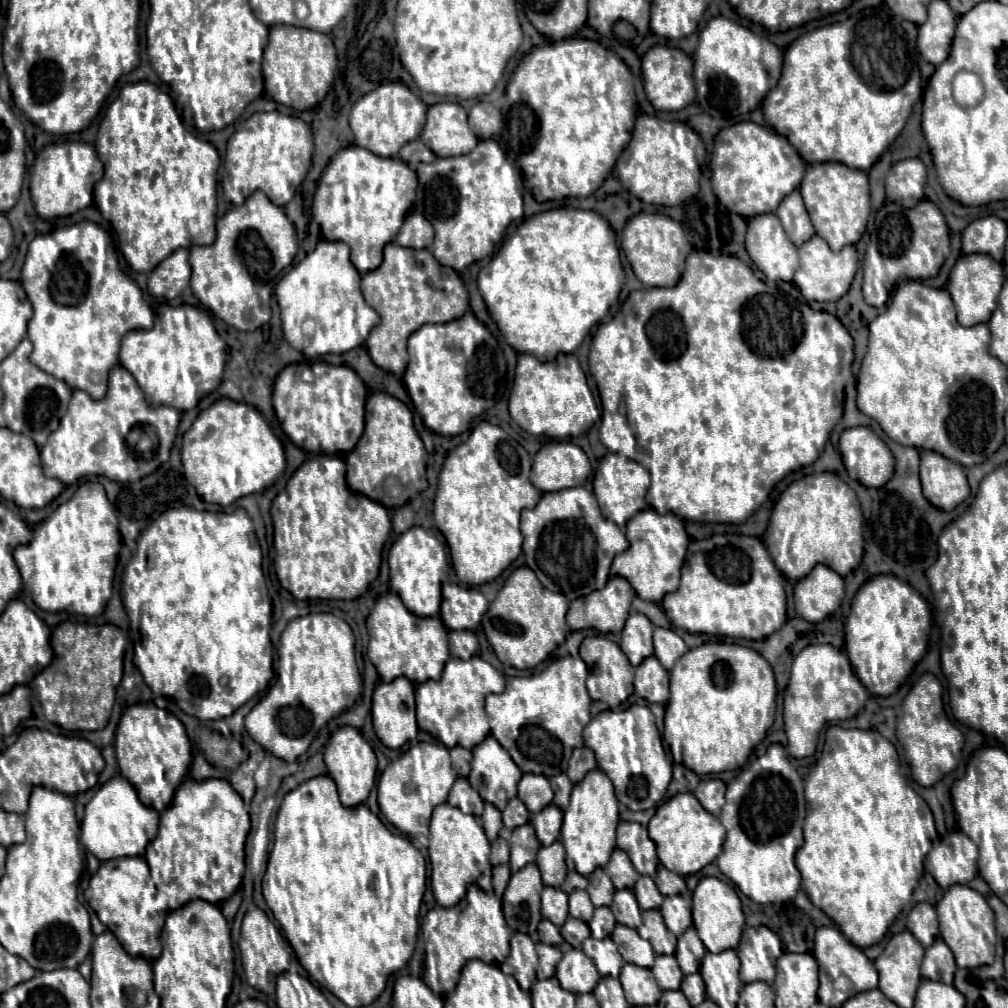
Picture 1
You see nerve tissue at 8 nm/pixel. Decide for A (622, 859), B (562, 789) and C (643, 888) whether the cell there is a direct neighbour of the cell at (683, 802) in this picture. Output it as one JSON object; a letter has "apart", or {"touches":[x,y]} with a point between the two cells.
{"A":"apart","B":"apart","C":"apart"}

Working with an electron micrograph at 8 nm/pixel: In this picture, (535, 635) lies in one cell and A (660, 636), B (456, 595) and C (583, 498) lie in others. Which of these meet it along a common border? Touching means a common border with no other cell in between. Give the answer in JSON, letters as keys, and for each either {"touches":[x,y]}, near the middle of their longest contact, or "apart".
{"A":"apart","B":{"touches":[484,614]},"C":{"touches":[544,586]}}

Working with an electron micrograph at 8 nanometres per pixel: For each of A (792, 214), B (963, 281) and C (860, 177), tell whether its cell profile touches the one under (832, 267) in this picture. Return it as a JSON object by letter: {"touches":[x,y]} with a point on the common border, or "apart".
{"A":{"touches":[806,241]},"B":"apart","C":{"touches":[830,247]}}

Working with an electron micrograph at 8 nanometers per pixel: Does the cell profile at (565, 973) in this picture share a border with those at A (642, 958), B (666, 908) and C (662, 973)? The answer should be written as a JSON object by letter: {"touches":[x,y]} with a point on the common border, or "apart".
{"A":"apart","B":"apart","C":"apart"}

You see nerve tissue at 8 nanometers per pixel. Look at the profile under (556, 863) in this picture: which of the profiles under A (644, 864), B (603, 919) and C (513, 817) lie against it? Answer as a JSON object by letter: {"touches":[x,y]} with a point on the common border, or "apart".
{"A":"apart","B":"apart","C":"apart"}

